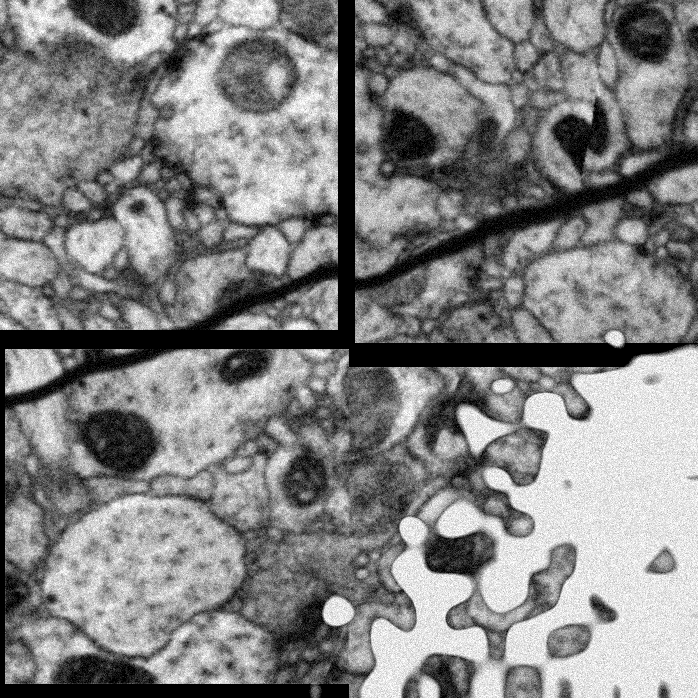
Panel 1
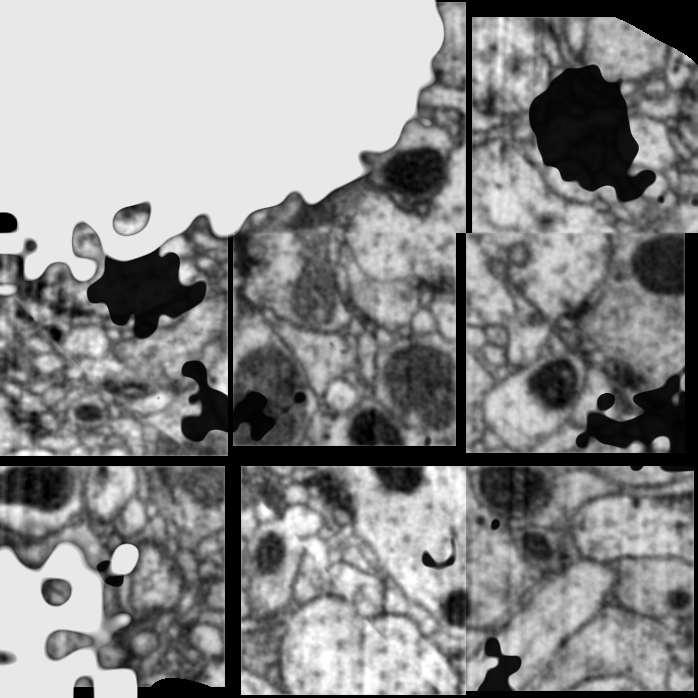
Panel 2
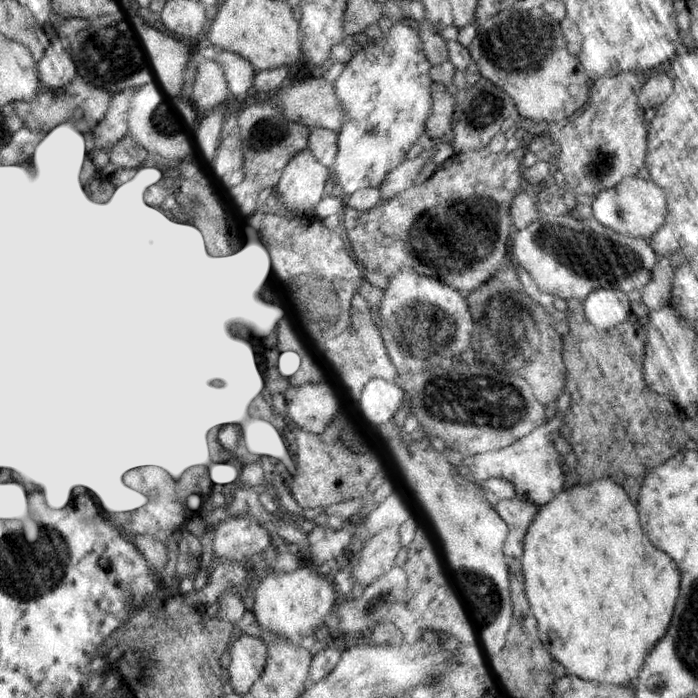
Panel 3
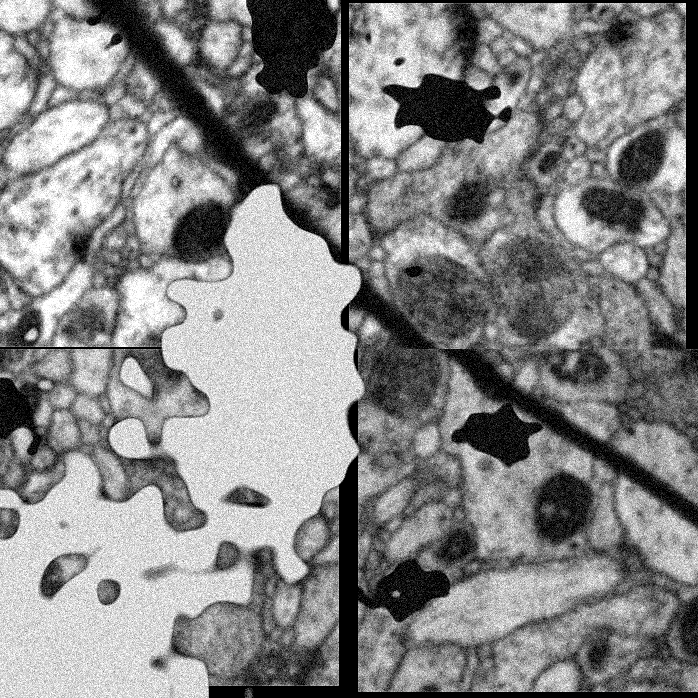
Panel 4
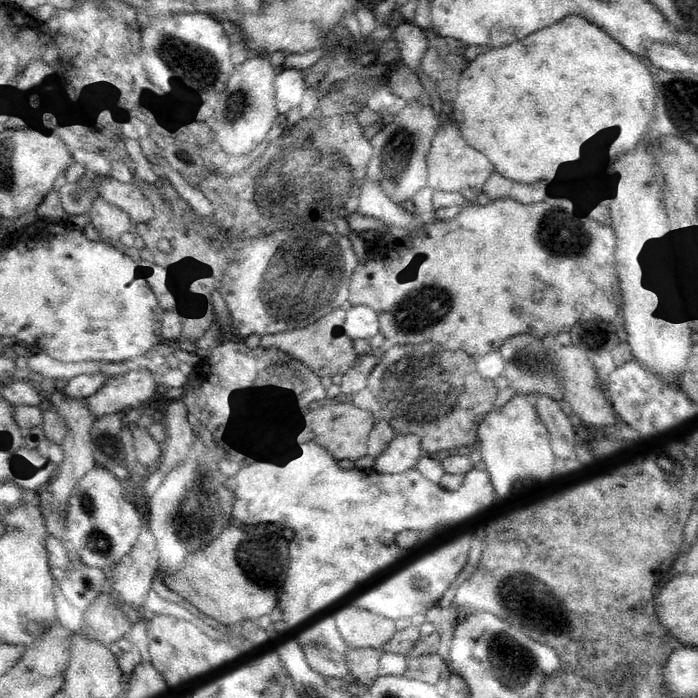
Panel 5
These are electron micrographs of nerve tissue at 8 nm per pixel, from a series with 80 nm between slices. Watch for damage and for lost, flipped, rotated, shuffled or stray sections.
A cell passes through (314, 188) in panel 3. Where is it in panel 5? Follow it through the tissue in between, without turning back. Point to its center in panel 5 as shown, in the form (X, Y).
(122, 392)

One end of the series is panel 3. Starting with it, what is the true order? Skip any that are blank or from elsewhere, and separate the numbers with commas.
3, 1, 4, 5, 2

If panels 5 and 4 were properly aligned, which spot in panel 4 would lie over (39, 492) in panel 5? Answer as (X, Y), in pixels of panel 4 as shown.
(203, 53)

